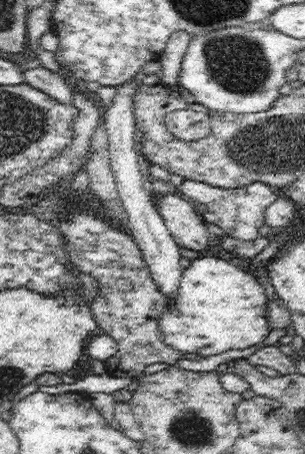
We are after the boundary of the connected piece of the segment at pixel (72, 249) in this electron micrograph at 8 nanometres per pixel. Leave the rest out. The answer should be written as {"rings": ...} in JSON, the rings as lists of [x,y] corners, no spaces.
{"rings":[[[50,194],[48,198],[30,206],[28,212],[38,219],[50,221],[64,237],[64,249],[72,266],[90,274],[99,284],[99,295],[91,302],[92,315],[99,332],[110,336],[118,344],[118,352],[106,360],[106,373],[115,378],[138,379],[147,366],[155,363],[177,365],[182,352],[165,344],[159,328],[161,315],[167,310],[168,299],[154,284],[154,279],[143,259],[142,251],[130,232],[113,228],[95,215],[80,212],[74,200],[64,200]]]}

